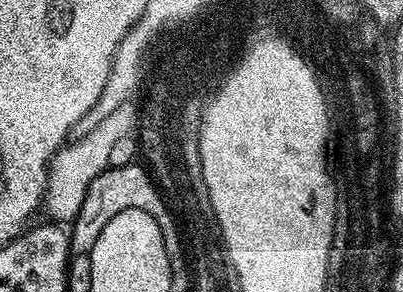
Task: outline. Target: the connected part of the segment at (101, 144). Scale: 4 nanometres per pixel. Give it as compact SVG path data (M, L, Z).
M130 102L121 104L119 110L111 110L111 114L107 114L107 118L103 118L103 122L98 128L90 128L77 141L66 143L49 161L49 182L43 197L43 206L48 210L50 219L57 222L71 222L77 216L79 207L83 204L83 198L87 198L87 186L91 186L91 182L100 172L104 172L109 167L109 159L111 158L111 146L115 146L118 138L130 135L138 127L139 124L139 108L136 103Z

